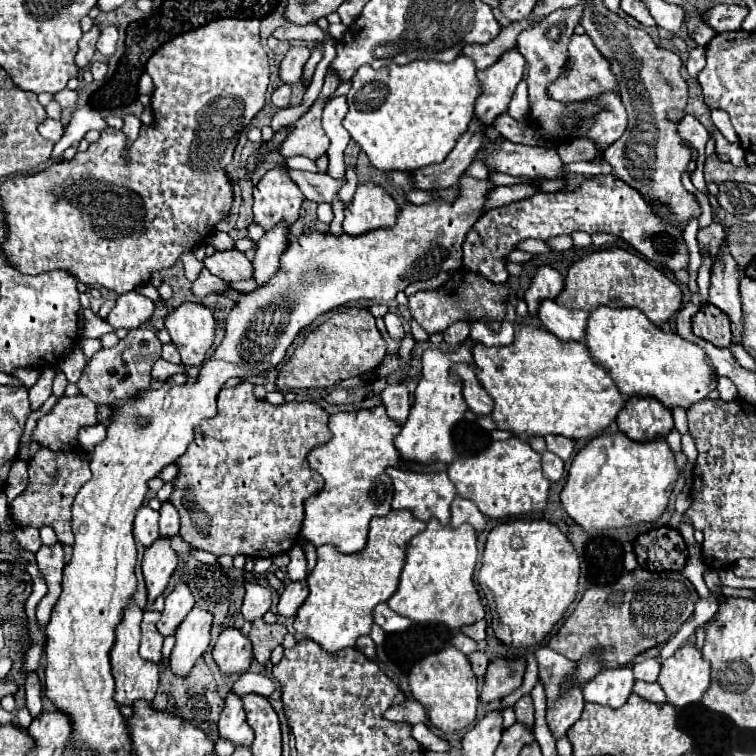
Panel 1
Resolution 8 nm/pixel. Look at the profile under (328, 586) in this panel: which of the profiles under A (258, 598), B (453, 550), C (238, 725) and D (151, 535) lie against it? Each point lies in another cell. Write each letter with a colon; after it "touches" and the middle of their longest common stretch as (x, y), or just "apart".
A: apart
B: touches (404, 561)
C: apart
D: apart

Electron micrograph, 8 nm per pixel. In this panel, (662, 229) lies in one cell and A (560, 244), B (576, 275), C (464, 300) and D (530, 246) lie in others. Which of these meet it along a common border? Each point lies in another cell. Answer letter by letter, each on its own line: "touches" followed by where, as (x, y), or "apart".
A: touches (558, 235)
B: touches (648, 260)
C: touches (483, 275)
D: touches (530, 238)

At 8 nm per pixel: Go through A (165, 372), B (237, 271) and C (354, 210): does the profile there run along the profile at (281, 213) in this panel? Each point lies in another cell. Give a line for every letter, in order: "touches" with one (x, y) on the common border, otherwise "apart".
A: apart
B: apart
C: apart

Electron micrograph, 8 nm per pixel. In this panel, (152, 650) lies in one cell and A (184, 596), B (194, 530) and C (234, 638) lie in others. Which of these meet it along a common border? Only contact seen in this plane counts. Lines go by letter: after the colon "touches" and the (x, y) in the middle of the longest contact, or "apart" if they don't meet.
A: touches (157, 628)
B: apart
C: apart

